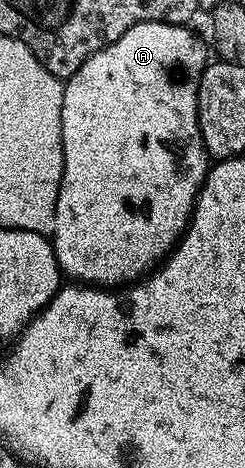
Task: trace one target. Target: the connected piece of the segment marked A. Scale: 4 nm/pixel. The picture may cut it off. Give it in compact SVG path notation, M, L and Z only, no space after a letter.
M173 20L137 22L131 28L127 28L127 32L119 36L119 40L93 53L64 83L65 91L61 109L63 176L57 193L51 241L57 262L61 265L62 275L69 277L70 274L73 277L70 279L78 283L92 284L98 288L121 288L138 281L142 276L148 275L176 247L188 227L189 219L193 217L197 193L201 190L211 165L211 159L209 153L205 151L197 123L197 82L206 68L207 57L205 58L204 44L187 27L177 25L181 24Z

